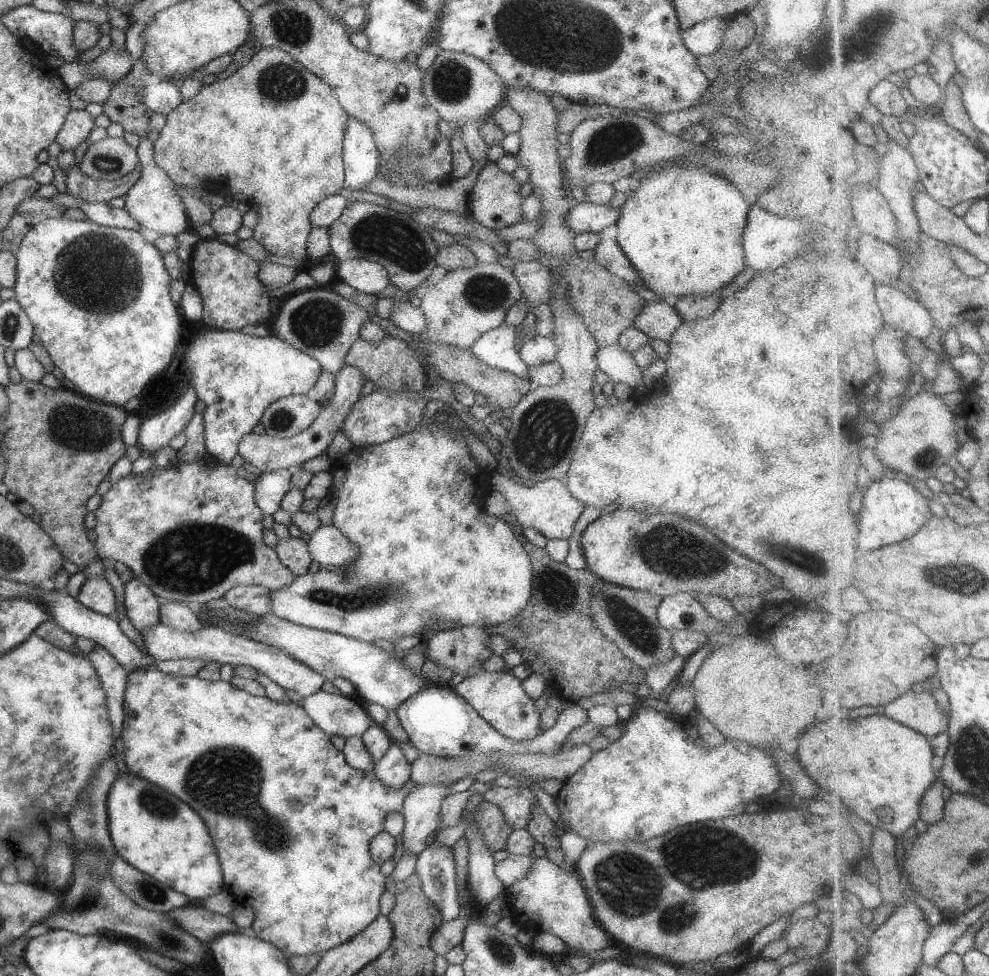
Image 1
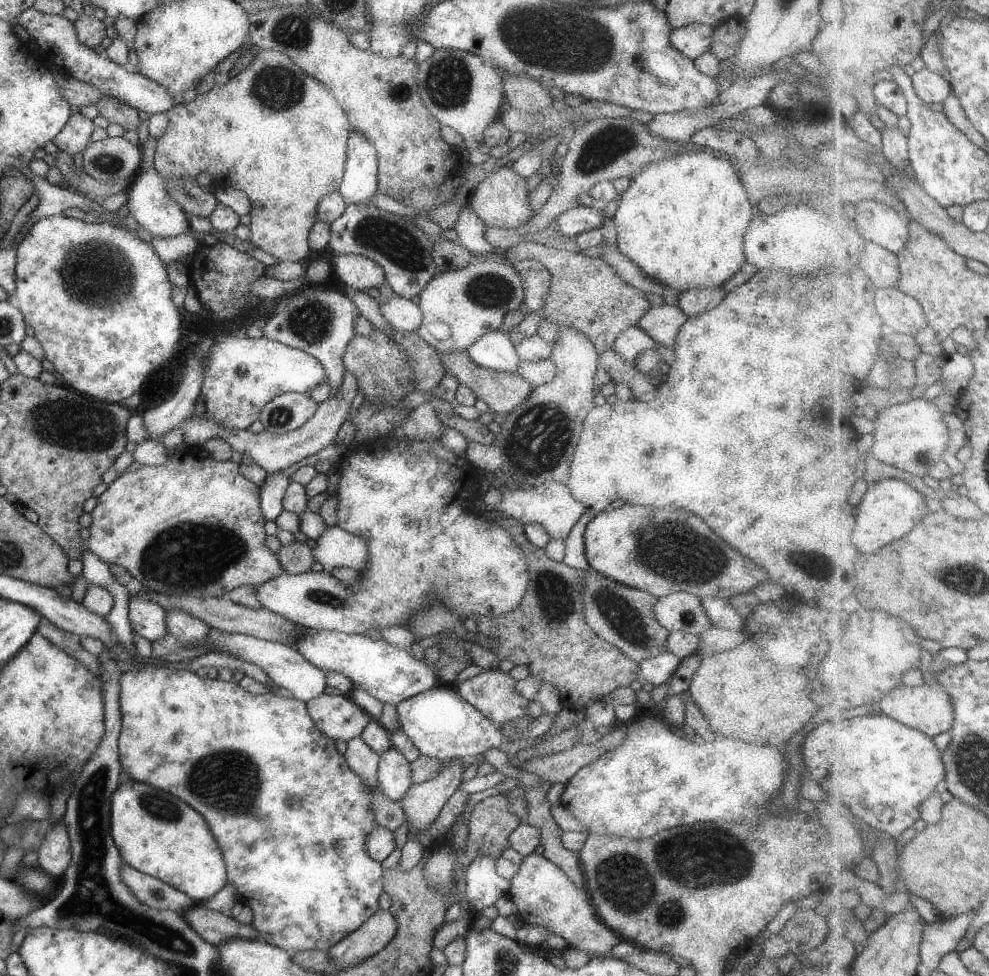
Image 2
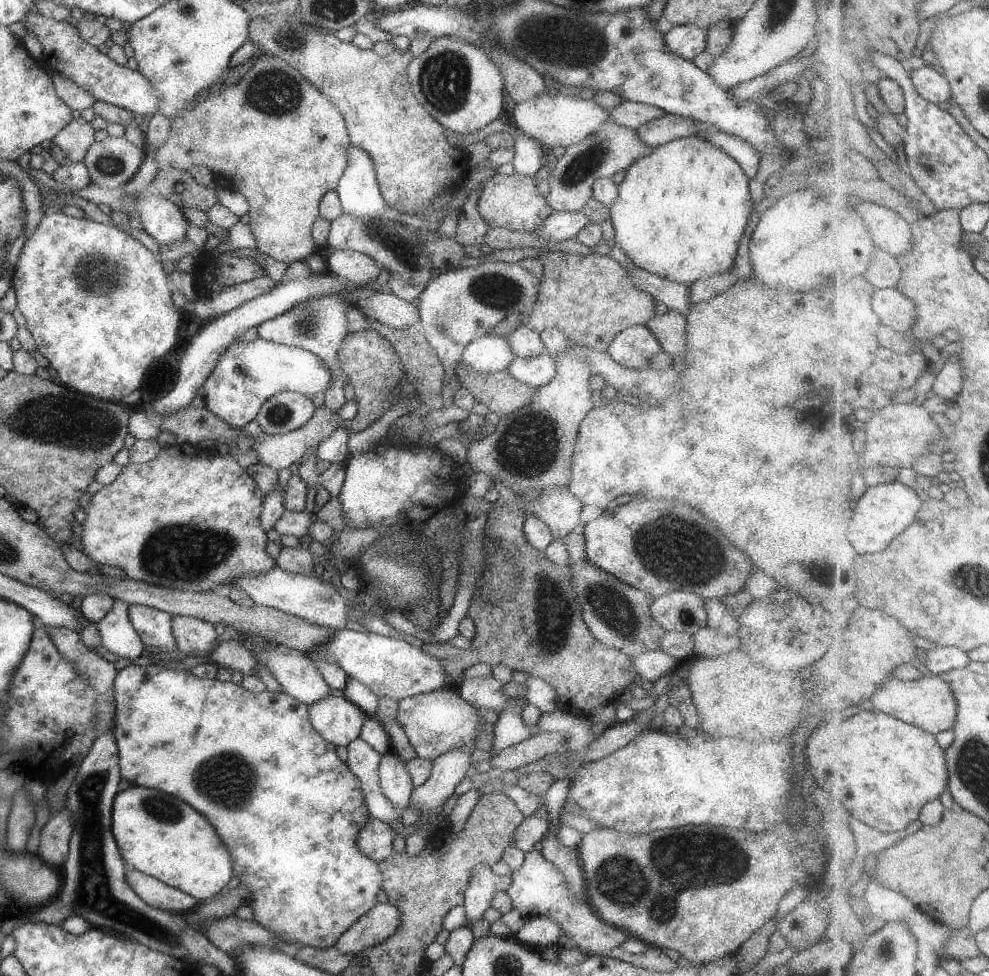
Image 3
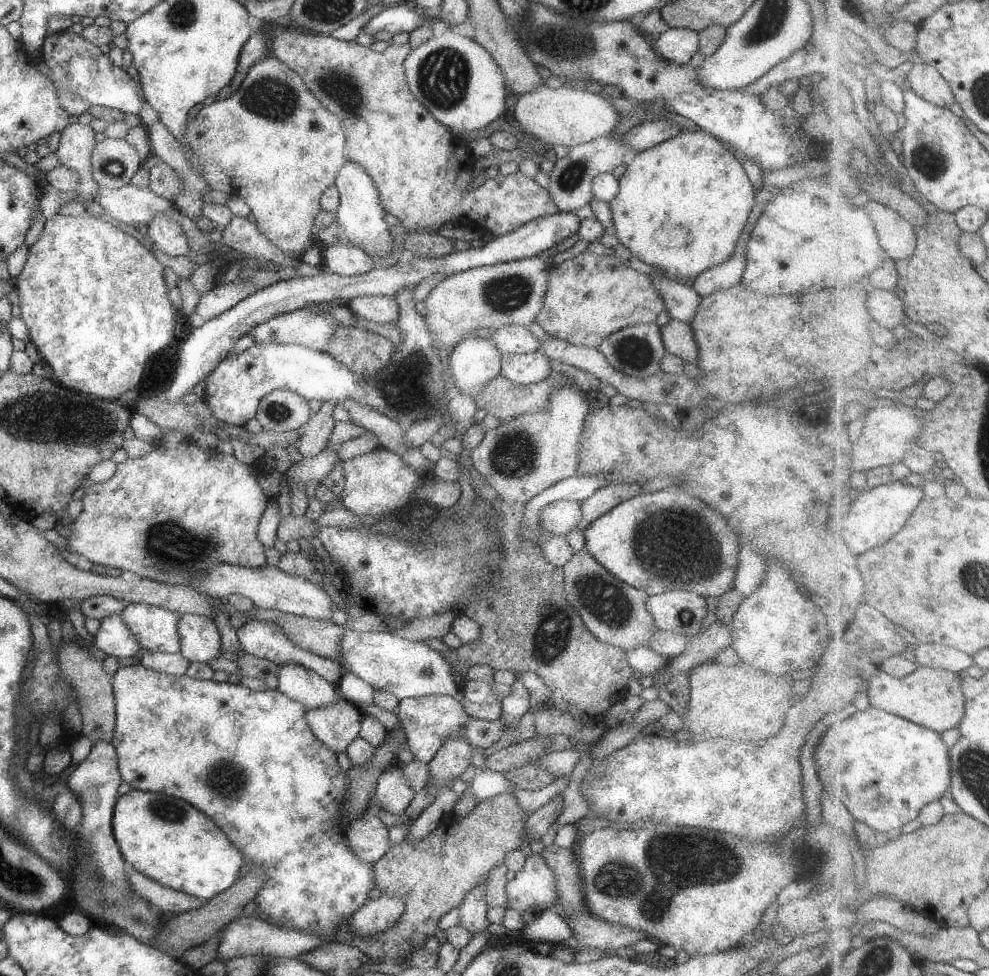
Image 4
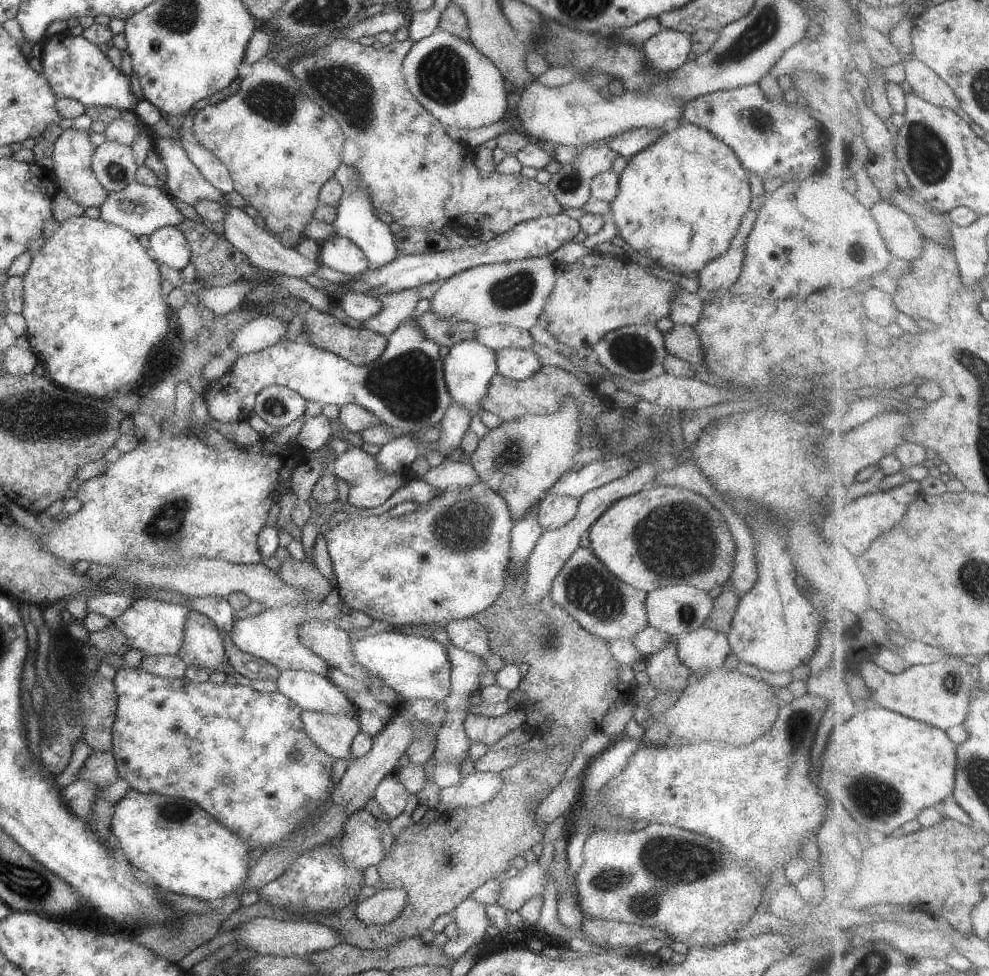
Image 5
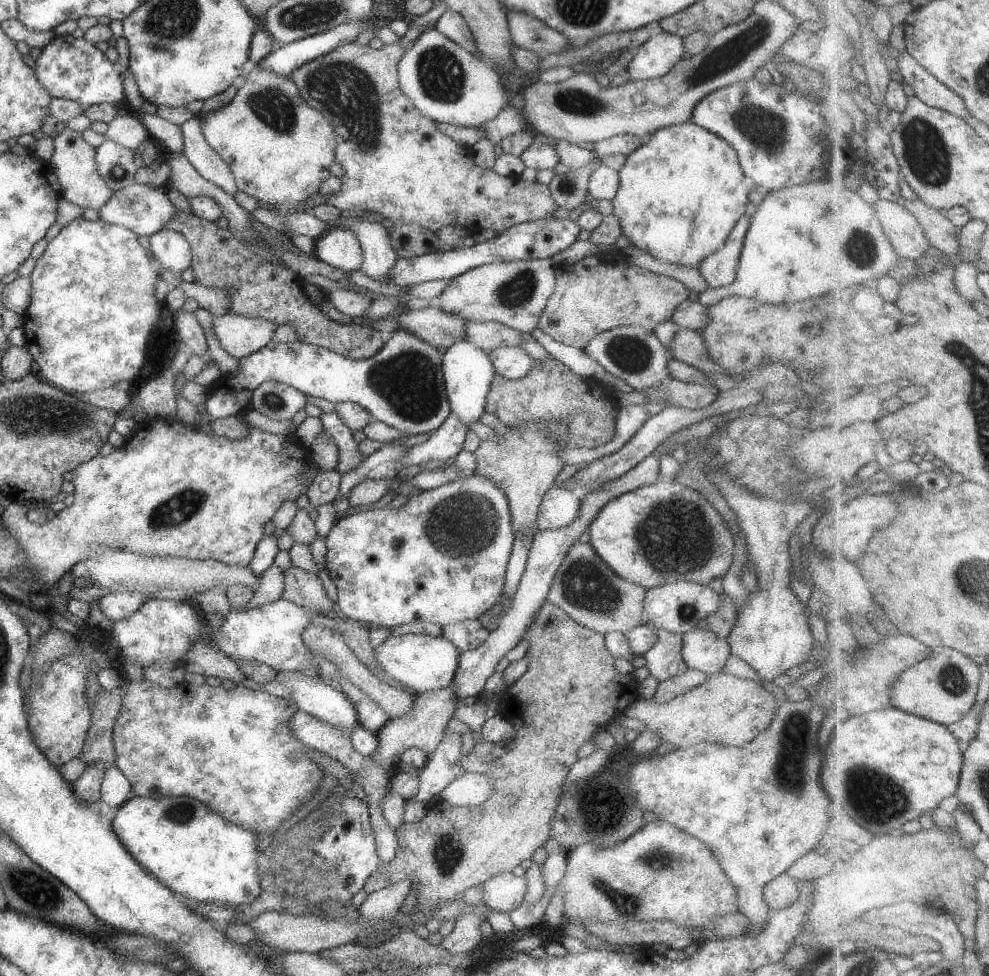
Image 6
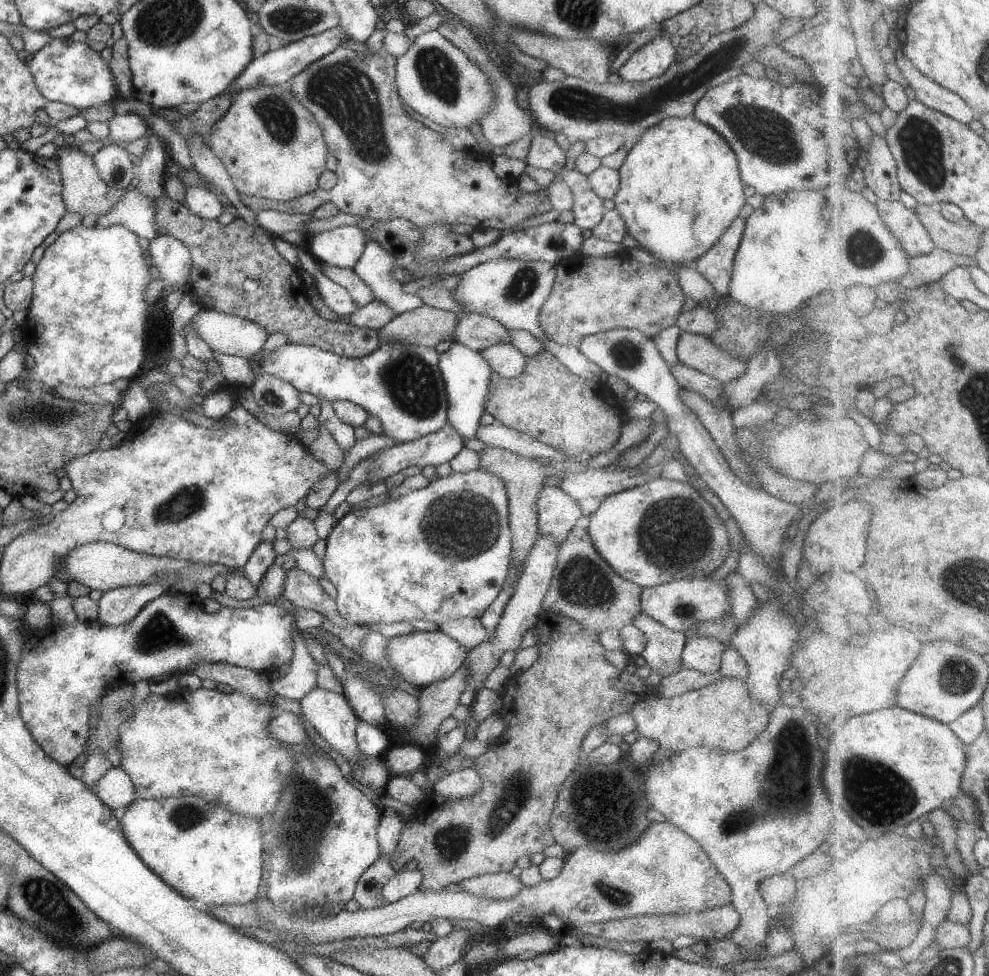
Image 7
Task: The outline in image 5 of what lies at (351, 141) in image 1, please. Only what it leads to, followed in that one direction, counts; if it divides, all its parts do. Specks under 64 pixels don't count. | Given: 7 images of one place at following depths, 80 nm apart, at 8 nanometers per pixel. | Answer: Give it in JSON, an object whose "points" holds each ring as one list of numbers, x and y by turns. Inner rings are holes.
{"points":[[341,163,335,169,332,178,342,188,340,201,335,206,336,215,332,222,332,225,335,227,335,234,348,238,363,251,368,262,366,269,375,270,393,260,399,255,394,242,394,236,389,231,389,225,377,218,378,213,370,201,370,194,360,185,356,170]]}

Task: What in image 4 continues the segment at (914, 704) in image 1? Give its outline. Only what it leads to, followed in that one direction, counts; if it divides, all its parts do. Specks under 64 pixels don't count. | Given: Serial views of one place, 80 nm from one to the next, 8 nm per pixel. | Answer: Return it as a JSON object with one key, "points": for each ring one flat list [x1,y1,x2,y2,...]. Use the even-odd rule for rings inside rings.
{"points":[[919,668,913,676,899,680,883,672,879,674,879,678,871,680,871,692,867,694,863,704,881,708,929,730,944,734,948,730,958,728,966,711,966,698,958,674]]}

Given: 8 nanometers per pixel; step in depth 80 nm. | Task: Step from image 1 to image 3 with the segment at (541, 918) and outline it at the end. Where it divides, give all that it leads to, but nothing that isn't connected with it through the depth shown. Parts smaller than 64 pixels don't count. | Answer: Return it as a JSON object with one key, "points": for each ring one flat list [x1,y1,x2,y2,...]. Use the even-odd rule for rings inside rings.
{"points":[[531,850,524,853,522,864,510,874,510,877,512,881,507,887,506,894,511,899,512,907,527,920,541,916,555,921,562,934,571,938,581,952,591,955,613,954,622,942,630,937,624,930,605,924,589,909,585,900,577,900,575,895,570,894,561,871,545,860,540,852]]}

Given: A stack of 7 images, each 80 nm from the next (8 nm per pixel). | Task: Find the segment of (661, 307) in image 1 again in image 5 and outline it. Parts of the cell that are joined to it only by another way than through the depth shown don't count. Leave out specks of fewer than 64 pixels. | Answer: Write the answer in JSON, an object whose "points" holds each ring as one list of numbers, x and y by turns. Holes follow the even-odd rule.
{"points":[[673,325,662,337,667,354,676,356,696,368,703,365,700,342,691,325]]}

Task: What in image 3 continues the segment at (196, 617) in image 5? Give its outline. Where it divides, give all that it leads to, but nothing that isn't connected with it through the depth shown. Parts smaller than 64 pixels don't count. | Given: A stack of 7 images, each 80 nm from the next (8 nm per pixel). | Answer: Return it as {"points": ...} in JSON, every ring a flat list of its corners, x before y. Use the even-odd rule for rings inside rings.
{"points":[[185,615,171,617,171,630,175,646,186,656,208,656,218,636,211,623]]}

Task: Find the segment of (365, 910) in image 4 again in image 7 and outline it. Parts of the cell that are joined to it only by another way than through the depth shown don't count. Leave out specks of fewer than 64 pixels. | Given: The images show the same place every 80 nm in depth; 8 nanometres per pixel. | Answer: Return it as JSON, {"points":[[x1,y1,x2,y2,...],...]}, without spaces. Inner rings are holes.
{"points":[[415,868,394,873,387,881,387,884,377,893,380,901,372,908,384,907,405,898,411,893,415,893,418,890,421,879,422,874]]}

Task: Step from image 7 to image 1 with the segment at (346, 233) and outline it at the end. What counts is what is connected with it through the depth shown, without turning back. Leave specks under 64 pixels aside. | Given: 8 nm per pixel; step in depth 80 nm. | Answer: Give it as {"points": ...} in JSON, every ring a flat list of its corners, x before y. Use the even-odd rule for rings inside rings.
{"points":[[365,259,339,261,335,279,345,282,351,290,374,295,389,284,388,274,383,266]]}

